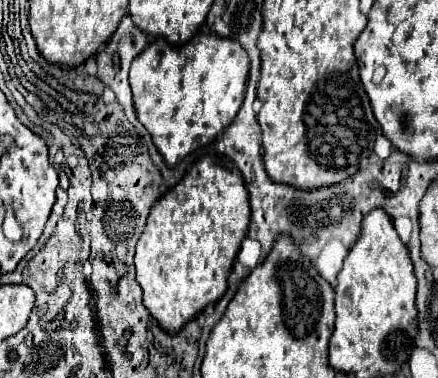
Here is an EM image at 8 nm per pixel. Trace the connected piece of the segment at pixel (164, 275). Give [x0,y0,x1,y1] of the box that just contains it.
[136,155,250,331]

